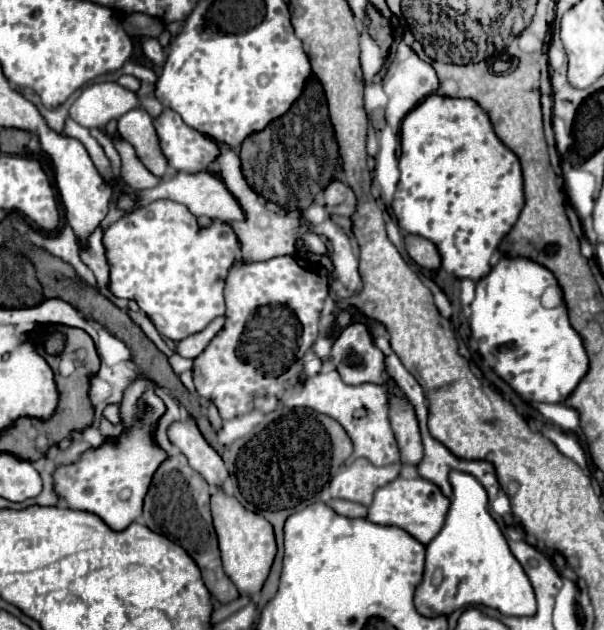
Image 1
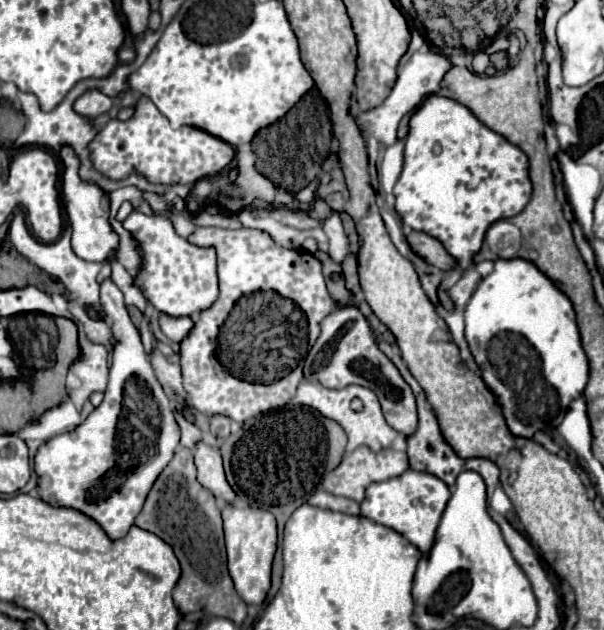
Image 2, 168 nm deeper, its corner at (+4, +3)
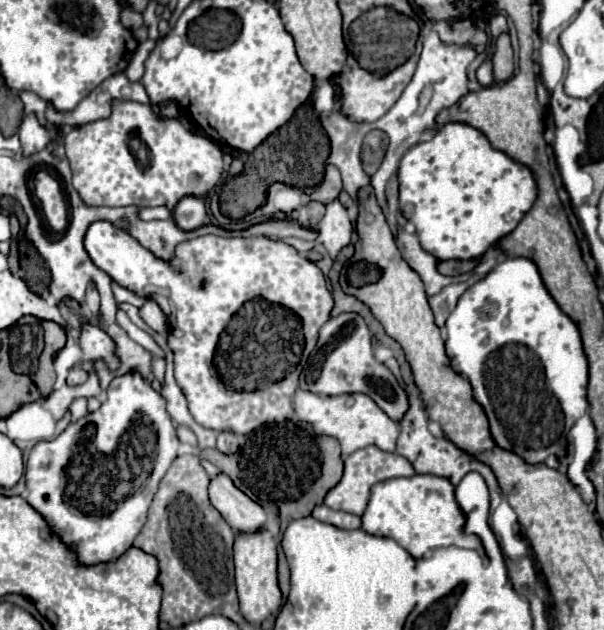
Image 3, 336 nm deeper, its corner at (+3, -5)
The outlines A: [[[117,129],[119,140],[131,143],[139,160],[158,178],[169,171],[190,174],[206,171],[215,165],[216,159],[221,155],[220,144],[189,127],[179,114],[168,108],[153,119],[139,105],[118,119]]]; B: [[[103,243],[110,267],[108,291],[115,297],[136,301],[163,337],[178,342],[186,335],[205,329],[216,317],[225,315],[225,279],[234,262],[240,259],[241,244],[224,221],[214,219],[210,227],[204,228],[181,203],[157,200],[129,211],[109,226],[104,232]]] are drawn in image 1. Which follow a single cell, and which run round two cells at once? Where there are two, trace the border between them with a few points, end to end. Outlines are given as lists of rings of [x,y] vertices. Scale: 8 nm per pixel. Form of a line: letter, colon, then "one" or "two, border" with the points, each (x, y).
A: two, border (154, 119), (152, 125), (158, 139), (158, 147), (166, 160), (169, 170)
B: one

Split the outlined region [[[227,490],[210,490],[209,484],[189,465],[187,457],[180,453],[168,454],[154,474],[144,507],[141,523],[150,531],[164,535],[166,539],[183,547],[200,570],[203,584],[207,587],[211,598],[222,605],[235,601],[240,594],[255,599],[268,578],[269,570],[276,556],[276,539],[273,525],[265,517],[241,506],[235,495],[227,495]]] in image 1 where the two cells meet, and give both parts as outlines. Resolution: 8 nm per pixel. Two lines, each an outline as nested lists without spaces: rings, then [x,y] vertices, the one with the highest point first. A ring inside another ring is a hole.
[[[180,453],[168,454],[154,474],[144,507],[141,523],[150,531],[164,535],[166,539],[183,547],[200,570],[203,584],[207,587],[211,598],[222,605],[231,603],[240,597],[237,586],[225,574],[216,527],[213,525],[210,498],[212,494],[209,484],[189,465],[187,457]]]
[[[227,490],[213,491],[210,498],[213,525],[225,574],[237,586],[240,594],[255,599],[268,578],[269,570],[276,556],[276,539],[273,525],[265,517],[241,506],[235,495],[227,495]]]

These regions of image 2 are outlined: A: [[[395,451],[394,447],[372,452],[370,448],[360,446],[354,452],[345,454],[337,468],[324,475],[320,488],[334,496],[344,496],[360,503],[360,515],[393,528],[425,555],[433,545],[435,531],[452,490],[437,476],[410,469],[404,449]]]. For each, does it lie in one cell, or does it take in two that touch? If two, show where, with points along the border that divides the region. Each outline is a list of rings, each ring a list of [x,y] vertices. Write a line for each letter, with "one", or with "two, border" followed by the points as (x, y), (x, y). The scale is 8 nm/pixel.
A: two, border (409, 469), (394, 477), (371, 483), (365, 489), (364, 497), (360, 503)

